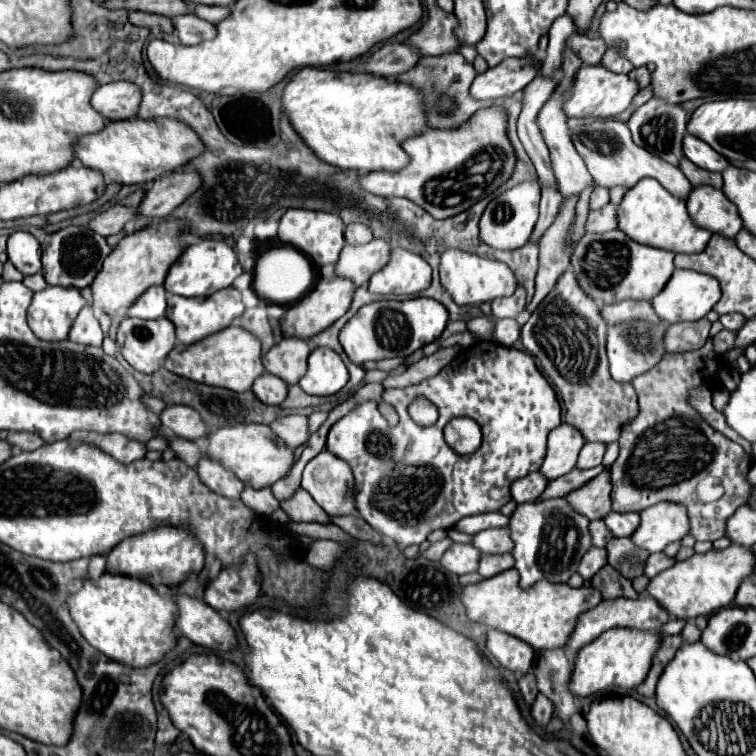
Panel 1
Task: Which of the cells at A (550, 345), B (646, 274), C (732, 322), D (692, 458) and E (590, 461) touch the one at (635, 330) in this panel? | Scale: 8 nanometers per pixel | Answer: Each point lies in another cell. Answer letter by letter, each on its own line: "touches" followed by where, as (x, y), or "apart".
A: touches (608, 361)
B: apart
C: apart
D: touches (650, 369)
E: apart

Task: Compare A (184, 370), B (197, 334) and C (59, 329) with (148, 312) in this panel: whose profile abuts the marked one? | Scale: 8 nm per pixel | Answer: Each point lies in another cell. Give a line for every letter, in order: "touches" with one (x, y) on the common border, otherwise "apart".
A: apart
B: touches (166, 305)
C: apart

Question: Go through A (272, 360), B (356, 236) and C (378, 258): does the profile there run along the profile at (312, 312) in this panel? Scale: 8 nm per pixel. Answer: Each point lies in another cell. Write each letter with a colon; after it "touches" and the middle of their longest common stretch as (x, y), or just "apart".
A: touches (296, 338)
B: apart
C: touches (347, 279)

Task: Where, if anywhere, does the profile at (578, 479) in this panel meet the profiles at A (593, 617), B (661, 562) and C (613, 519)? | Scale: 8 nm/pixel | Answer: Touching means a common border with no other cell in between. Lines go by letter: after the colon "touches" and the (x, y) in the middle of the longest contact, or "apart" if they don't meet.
A: apart
B: apart
C: apart

